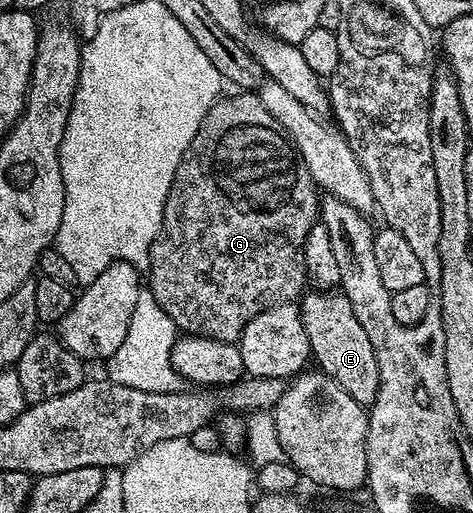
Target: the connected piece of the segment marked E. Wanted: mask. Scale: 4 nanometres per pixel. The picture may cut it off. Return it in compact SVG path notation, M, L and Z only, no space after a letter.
M318 288L310 292L302 295L299 311L305 324L305 336L309 336L312 359L316 363L319 361L318 369L341 384L341 388L345 388L345 392L349 392L357 404L370 408L379 391L379 369L367 330L361 328L349 300L341 292Z

